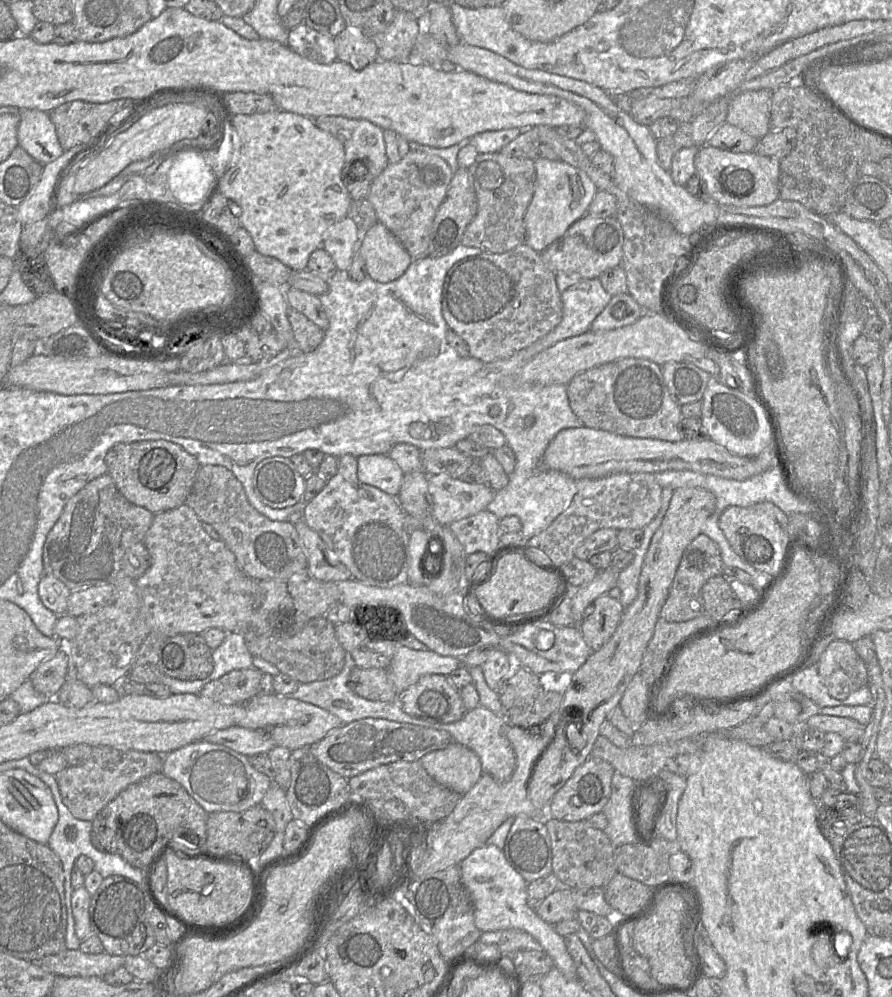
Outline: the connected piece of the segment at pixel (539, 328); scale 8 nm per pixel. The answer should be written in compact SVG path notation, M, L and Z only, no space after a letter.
M525 243L504 253L481 253L455 263L446 274L441 303L448 328L466 342L470 357L483 362L511 357L553 330L563 314L555 272L543 262L539 252Z

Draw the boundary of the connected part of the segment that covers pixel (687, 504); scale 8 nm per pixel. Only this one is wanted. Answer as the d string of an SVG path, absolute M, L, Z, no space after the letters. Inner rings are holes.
M683 487L673 490L668 509L645 554L635 600L624 609L611 638L598 651L591 652L585 663L572 673L570 685L564 692L559 707L560 714L569 712L569 715L563 717L560 724L565 721L565 727L568 727L571 722L580 722L581 730L587 732L581 746L583 749L587 748L587 759L591 756L594 743L600 735L602 723L619 705L630 681L639 670L684 550L702 533L706 520L715 511L715 505L715 496L707 489ZM570 710L579 716L571 717Z

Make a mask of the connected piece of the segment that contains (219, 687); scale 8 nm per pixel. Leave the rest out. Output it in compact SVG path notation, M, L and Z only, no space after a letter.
M253 666L233 670L205 685L199 694L226 705L245 704L259 694L263 674Z

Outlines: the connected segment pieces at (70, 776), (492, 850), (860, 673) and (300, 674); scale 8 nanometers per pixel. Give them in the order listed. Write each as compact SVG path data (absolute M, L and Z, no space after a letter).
M109 746L92 747L90 757L83 764L67 766L56 775L62 801L73 817L92 822L123 790L152 774L161 773L164 756L154 752L120 750Z
M495 845L476 848L460 864L461 879L473 907L474 922L481 932L517 929L527 932L552 958L556 967L569 980L578 980L573 959L569 955L563 937L552 925L543 921L527 904L527 885L524 878L509 864L504 852Z
M834 639L816 666L822 683L834 699L844 700L868 684L866 665L849 642Z
M325 616L311 619L292 637L281 638L243 633L246 646L253 657L260 657L299 683L322 681L336 676L345 664L346 651L335 636L335 625Z

